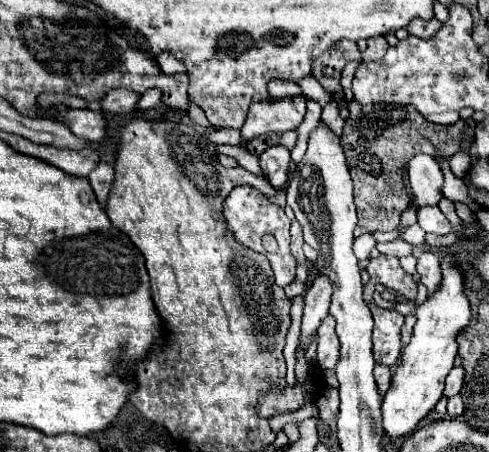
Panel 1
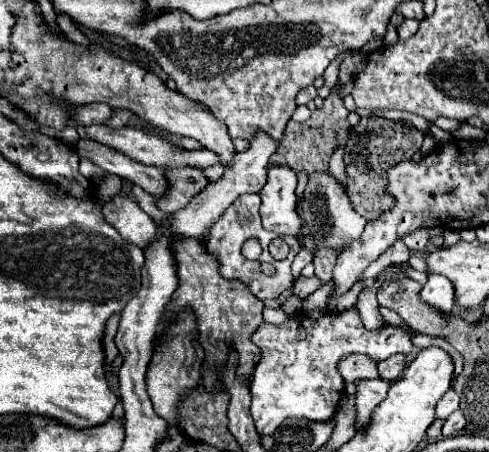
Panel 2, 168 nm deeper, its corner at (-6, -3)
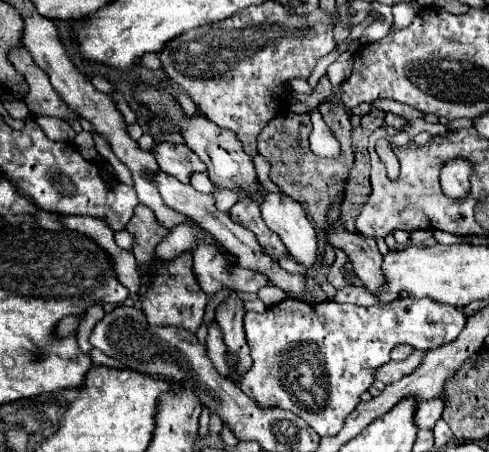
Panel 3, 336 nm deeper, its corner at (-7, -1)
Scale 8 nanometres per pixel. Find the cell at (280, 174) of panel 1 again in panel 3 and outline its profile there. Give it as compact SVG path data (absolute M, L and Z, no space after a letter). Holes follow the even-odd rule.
M268 193L260 211L264 223L280 235L288 253L306 269L312 269L318 259L318 241L304 207L290 195Z

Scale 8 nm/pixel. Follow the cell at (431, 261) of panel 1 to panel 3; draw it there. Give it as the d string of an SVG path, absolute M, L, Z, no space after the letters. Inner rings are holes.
M404 297L388 305L374 307L340 305L336 301L304 303L298 299L284 299L282 303L268 307L264 313L248 311L244 315L244 331L254 365L248 373L238 377L238 385L260 409L288 409L302 417L318 435L336 435L344 417L360 401L360 395L372 387L372 371L390 361L392 347L406 343L418 351L430 351L454 341L464 329L464 323L466 315L462 311L444 303L436 303L430 297Z

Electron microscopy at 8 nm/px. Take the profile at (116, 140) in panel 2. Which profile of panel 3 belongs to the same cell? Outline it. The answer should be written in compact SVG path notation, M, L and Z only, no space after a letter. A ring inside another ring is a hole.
M144 133L138 139L138 147L142 151L148 151L156 157L159 169L168 175L174 175L176 179L180 179L182 183L190 181L190 175L196 171L206 171L204 163L198 159L196 153L190 151L188 145L180 143L170 143L170 141L160 141L156 143L152 135Z

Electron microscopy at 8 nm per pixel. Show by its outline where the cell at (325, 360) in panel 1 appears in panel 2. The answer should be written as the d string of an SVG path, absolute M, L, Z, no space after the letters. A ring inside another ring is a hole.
M347 355L339 361L339 371L347 383L363 379L381 379L377 363L371 361L367 355Z

